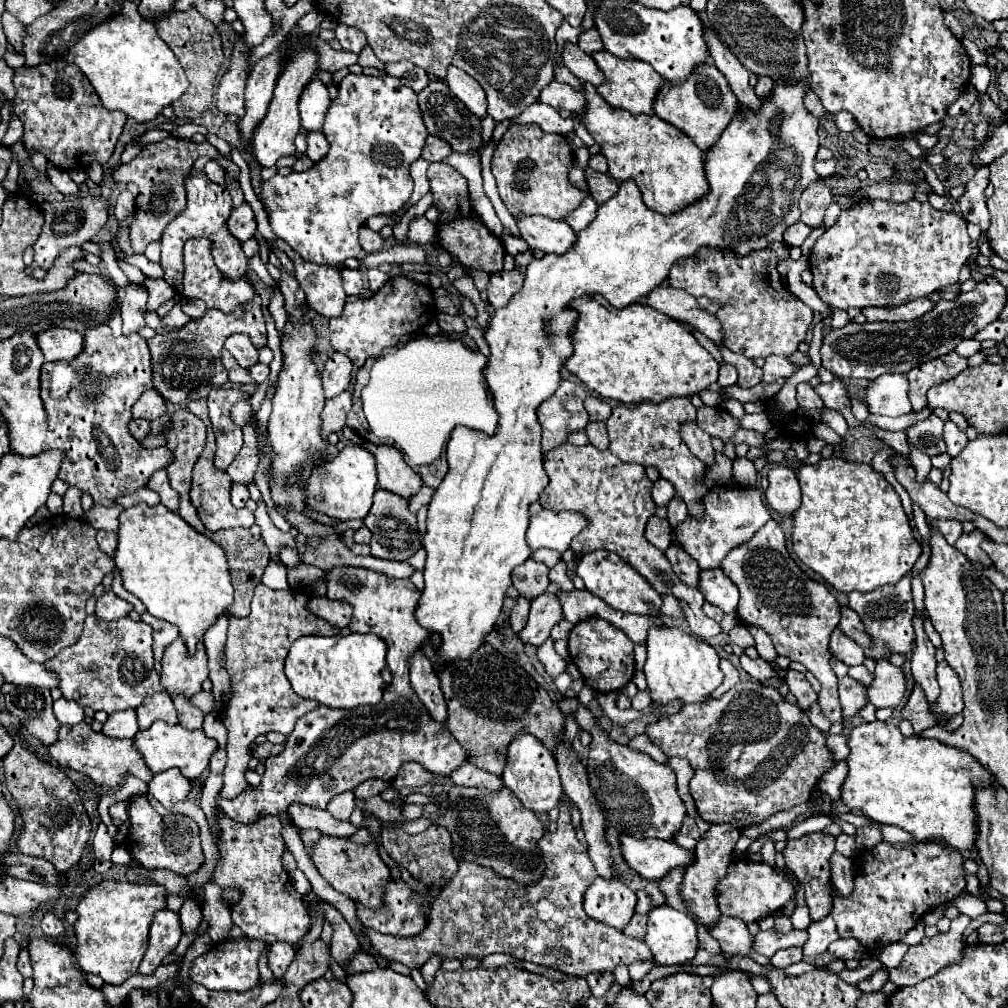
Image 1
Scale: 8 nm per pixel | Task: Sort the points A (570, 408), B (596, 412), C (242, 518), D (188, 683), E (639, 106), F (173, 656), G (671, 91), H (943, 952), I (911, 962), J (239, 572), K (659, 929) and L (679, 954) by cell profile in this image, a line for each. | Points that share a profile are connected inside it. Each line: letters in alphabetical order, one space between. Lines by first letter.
A
B
C
D F
E
G
H I
J
K L

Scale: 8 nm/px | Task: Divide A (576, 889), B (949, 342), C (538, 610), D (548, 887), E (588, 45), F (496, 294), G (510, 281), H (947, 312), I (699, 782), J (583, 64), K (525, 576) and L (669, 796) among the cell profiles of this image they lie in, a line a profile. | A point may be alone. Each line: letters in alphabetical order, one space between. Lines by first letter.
A D
B H
C
E
F G
I
J
K
L

